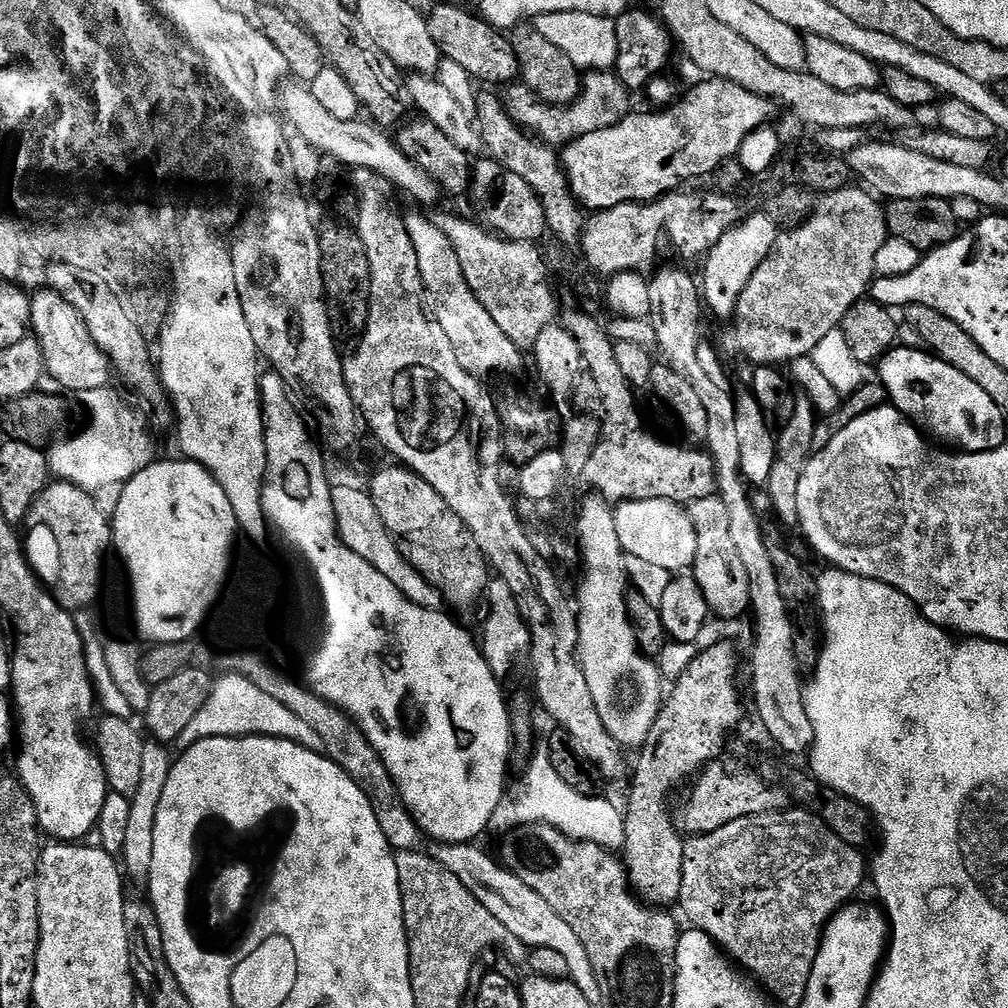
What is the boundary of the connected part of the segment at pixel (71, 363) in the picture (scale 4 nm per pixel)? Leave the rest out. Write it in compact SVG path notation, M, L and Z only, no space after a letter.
M40 290L35 294L37 296L31 297L30 332L44 352L45 373L49 377L53 376L65 388L65 393L83 394L109 387L111 380L108 379L113 379L113 369L108 363L108 357L97 347L94 338L90 338L90 330L84 325L83 318L58 293Z

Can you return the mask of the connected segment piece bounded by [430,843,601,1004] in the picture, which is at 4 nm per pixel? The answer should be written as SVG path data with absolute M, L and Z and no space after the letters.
M475 843L436 844L432 846L430 855L450 874L458 878L462 886L466 886L470 894L473 894L474 898L477 898L478 902L481 902L482 906L485 906L486 910L523 947L555 950L562 955L567 962L569 979L572 983L578 986L589 1002L599 1003L600 987L581 939L540 894L526 886L495 857L490 858L478 847L480 846Z

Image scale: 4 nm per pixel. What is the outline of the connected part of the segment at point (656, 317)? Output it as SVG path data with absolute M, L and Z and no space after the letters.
M662 268L648 280L650 319L659 351L664 351L663 359L680 378L688 382L701 407L710 406L714 402L724 402L722 394L718 394L716 390L717 385L709 379L697 359L698 344L702 341L700 334L702 296L698 291L697 281L695 279L692 281L691 274L683 272L680 268Z

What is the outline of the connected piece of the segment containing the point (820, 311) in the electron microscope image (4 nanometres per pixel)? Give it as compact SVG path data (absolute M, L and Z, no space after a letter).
M860 186L823 193L806 223L779 233L773 248L742 290L734 315L736 344L746 359L753 360L753 365L784 366L780 364L811 357L818 342L839 329L846 310L869 295L876 276L878 249L890 235L885 205L871 191L856 187Z

